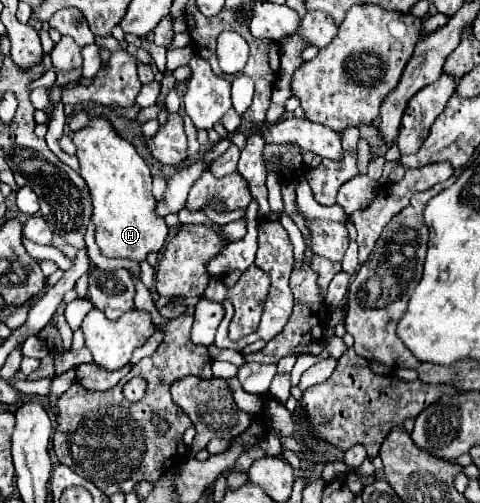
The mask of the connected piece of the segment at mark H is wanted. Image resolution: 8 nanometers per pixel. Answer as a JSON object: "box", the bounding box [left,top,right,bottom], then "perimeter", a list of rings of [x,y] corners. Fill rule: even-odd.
{"box":[73,118,169,262],"perimeter":[[[97,118],[89,124],[89,128],[75,132],[73,142],[77,146],[77,158],[81,162],[81,176],[87,182],[91,198],[93,198],[93,216],[91,218],[97,226],[95,242],[101,248],[103,256],[129,258],[129,260],[141,262],[147,258],[149,252],[159,252],[165,244],[169,228],[167,228],[165,220],[155,214],[157,200],[151,194],[151,172],[149,172],[149,166],[145,164],[145,160],[135,152],[135,148],[129,142],[119,138],[119,134],[103,118]]]}

